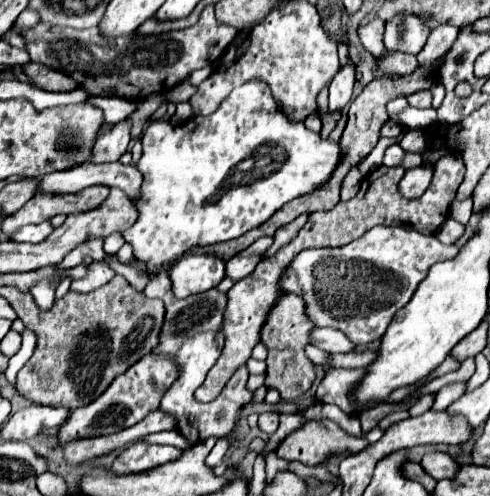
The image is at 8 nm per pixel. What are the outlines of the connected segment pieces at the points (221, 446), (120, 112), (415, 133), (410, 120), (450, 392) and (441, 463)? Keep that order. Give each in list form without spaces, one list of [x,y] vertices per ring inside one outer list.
[[[220,438],[220,440],[214,444],[212,452],[208,454],[208,462],[210,462],[210,466],[218,466],[218,464],[224,460],[226,452],[228,452],[228,442]]]
[[[88,96],[86,102],[100,108],[108,124],[122,122],[134,110],[134,102],[128,102],[126,98],[116,98],[116,96]]]
[[[423,129],[408,130],[400,140],[400,146],[408,152],[424,152],[427,150],[427,139]]]
[[[406,108],[404,112],[400,112],[398,116],[394,116],[394,122],[404,124],[406,128],[426,128],[430,124],[434,124],[436,118],[436,110],[428,108],[428,110],[420,110],[420,108]]]
[[[450,384],[450,386],[444,386],[438,394],[436,394],[436,400],[432,404],[430,410],[434,412],[444,412],[454,400],[458,400],[460,396],[464,394],[464,388],[460,384]]]
[[[434,452],[434,454],[426,454],[420,462],[424,466],[424,470],[434,476],[436,480],[444,480],[444,478],[454,478],[460,472],[460,464],[444,452]]]

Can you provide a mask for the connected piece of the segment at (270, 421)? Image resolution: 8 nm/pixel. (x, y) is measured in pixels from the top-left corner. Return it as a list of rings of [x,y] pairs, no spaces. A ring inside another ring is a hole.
[[[270,410],[270,412],[262,412],[260,414],[260,420],[258,420],[258,428],[266,434],[274,434],[278,430],[278,424],[280,424],[280,412],[276,410]]]

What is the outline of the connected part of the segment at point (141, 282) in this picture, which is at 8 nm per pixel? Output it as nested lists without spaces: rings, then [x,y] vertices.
[[[109,260],[108,264],[116,272],[116,274],[122,275],[133,288],[140,292],[144,290],[149,282],[147,274],[138,271],[131,266],[125,266],[119,262],[114,262],[114,260]]]

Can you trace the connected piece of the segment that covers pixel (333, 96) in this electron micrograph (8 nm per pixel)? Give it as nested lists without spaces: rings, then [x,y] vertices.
[[[350,58],[348,64],[344,64],[330,82],[330,104],[328,104],[330,112],[336,112],[350,102],[354,80],[356,80],[356,64]]]

